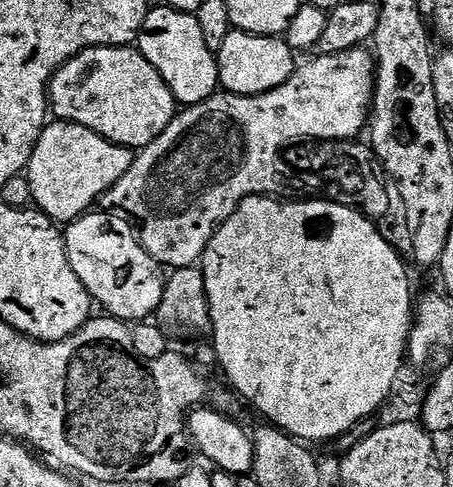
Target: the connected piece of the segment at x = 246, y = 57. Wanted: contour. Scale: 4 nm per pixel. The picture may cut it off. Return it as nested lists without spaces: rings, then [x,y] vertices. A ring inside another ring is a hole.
[[[236,29],[229,32],[223,49],[216,51],[218,81],[231,95],[262,95],[287,81],[295,70],[295,52],[284,38],[272,35],[252,35]]]

